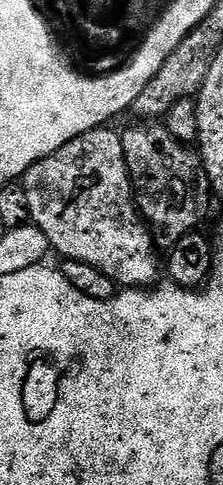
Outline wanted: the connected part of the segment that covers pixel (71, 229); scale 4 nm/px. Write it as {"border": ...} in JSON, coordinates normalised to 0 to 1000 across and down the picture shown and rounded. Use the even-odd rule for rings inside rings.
{"border":[[[498,262],[404,266],[381,270],[381,278],[345,278],[323,291],[291,295],[291,303],[274,303],[238,320],[184,328],[161,340],[130,344],[94,367],[94,379],[112,394],[112,410],[130,410],[139,456],[170,472],[202,476],[233,515],[251,524],[265,520],[274,528],[305,530],[305,540],[332,542],[359,538],[363,542],[399,542],[399,551],[435,551],[435,559],[471,559],[471,567],[489,567],[489,575],[507,575],[520,590],[552,596],[655,596],[691,590],[717,577],[722,530],[709,530],[717,524],[704,520],[695,493],[682,489],[673,472],[659,470],[659,458],[628,449],[623,433],[605,427],[605,402],[587,396],[587,371],[570,359],[561,311],[543,303],[543,280],[529,272],[511,274]]]}

